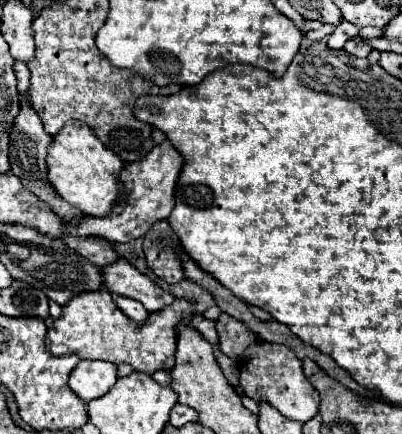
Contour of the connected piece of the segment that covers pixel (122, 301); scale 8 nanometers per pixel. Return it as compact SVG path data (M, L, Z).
M114 296L114 302L116 302L116 306L118 306L130 320L134 320L134 322L144 322L144 320L148 318L148 310L146 310L140 302L136 302L136 300L132 300L132 298Z

